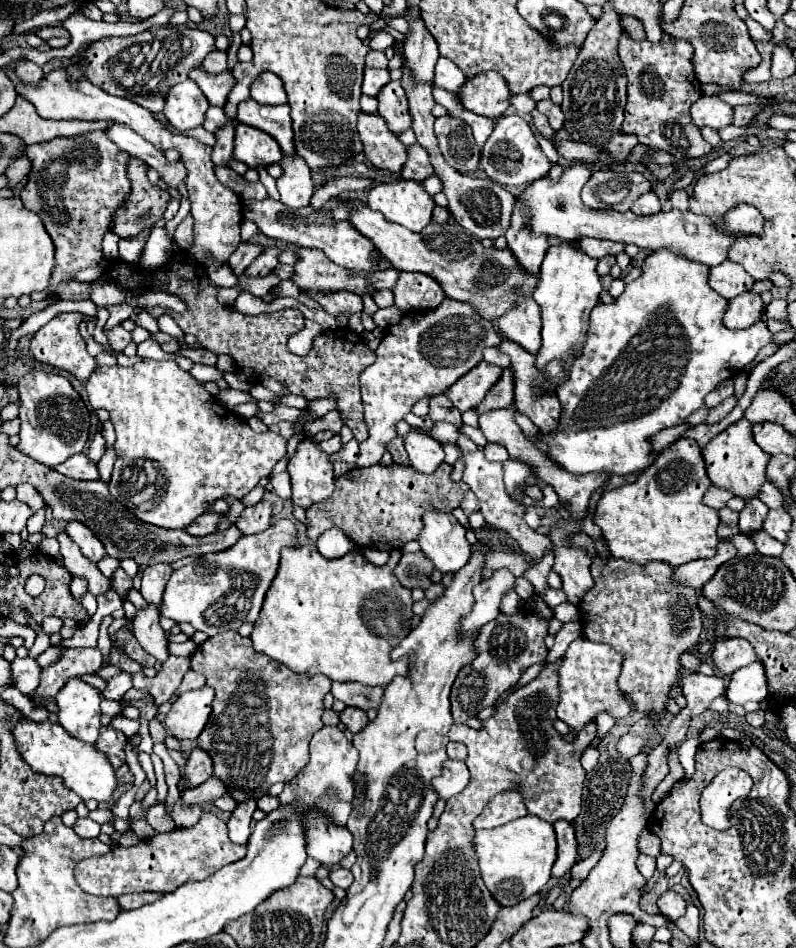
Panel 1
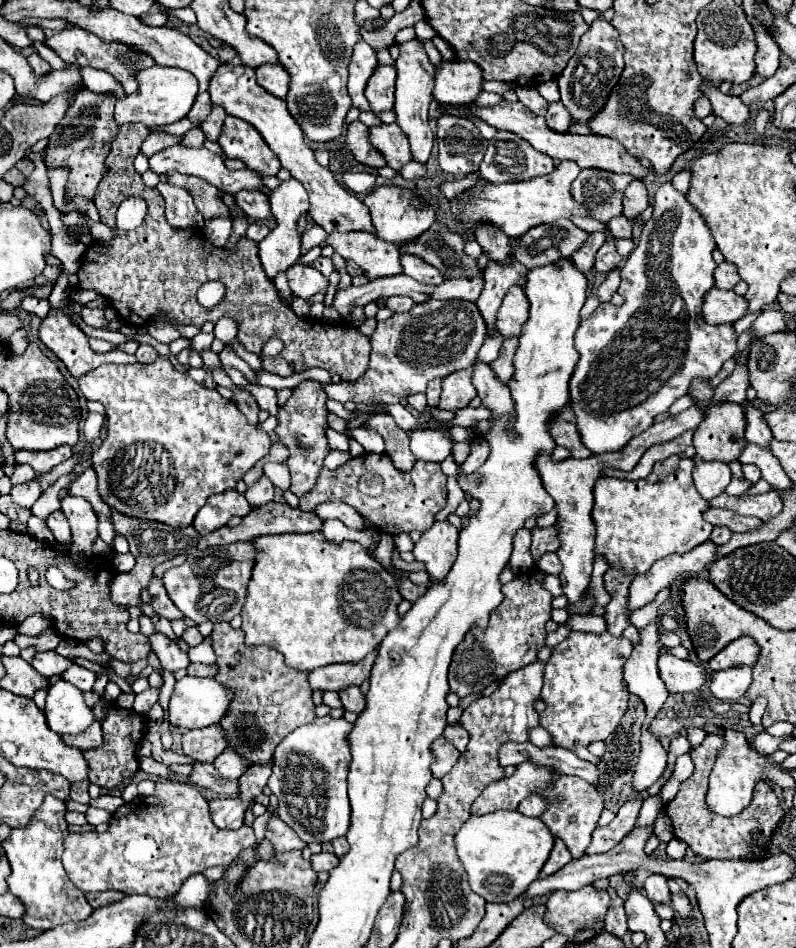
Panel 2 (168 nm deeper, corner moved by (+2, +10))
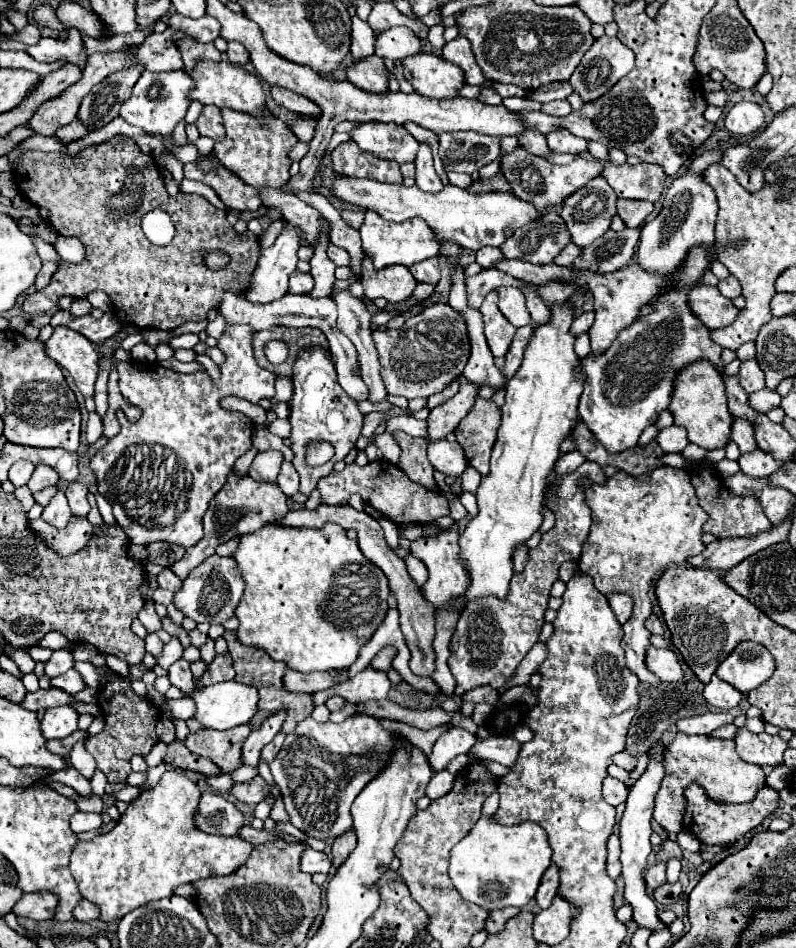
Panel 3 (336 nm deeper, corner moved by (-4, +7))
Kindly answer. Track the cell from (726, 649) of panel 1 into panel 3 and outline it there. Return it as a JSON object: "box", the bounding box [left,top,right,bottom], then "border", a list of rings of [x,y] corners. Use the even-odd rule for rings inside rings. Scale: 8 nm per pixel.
{"box":[717,641,775,693],"border":[[[743,641],[733,653],[717,667],[717,677],[731,683],[741,693],[765,683],[775,671],[773,655],[759,643]]]}

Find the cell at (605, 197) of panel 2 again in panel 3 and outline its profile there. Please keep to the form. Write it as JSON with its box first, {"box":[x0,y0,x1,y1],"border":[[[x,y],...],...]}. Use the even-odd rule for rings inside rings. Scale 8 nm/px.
{"box":[559,175,617,247],"border":[[[597,175],[591,183],[587,183],[587,187],[575,191],[575,195],[565,201],[559,215],[567,223],[573,243],[589,247],[595,239],[609,231],[611,221],[617,215],[617,195],[611,191],[607,179]],[[577,213],[581,213],[585,221],[577,221]]]}

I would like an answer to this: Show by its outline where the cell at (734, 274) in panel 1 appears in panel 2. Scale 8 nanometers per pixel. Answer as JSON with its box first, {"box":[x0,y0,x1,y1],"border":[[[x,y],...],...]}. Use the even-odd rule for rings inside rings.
{"box":[715,264,741,290],"border":[[[719,264],[715,268],[715,286],[721,288],[721,290],[733,290],[735,284],[739,282],[741,278],[737,276],[737,270],[733,268],[733,264]]]}

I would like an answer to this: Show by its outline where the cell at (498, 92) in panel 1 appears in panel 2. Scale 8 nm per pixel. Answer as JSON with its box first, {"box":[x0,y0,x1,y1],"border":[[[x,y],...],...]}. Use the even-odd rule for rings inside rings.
{"box":[433,62,481,104],"border":[[[441,62],[435,68],[433,98],[439,104],[469,104],[481,92],[481,68],[469,62]]]}

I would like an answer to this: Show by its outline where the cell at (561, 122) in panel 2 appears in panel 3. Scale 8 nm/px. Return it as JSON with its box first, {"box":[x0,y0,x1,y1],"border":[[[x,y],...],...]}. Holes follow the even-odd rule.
{"box":[545,127,587,155],"border":[[[559,127],[559,129],[551,131],[551,133],[547,133],[545,137],[547,137],[549,149],[555,151],[555,153],[573,153],[573,155],[577,155],[577,153],[581,153],[581,151],[587,151],[585,139],[571,135],[571,131],[567,131],[567,129],[563,129],[563,127]]]}

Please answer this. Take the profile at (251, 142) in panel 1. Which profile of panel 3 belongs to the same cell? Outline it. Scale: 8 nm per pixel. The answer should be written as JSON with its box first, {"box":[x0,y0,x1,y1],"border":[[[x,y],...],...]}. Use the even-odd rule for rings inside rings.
{"box":[213,109,297,187],"border":[[[223,109],[223,125],[225,125],[225,139],[215,143],[213,155],[219,159],[223,167],[233,171],[237,177],[241,177],[245,183],[253,187],[283,187],[291,179],[289,175],[289,151],[297,143],[297,137],[293,131],[281,121],[281,119],[269,119],[265,127],[253,119],[251,115],[243,115],[231,109]]]}

